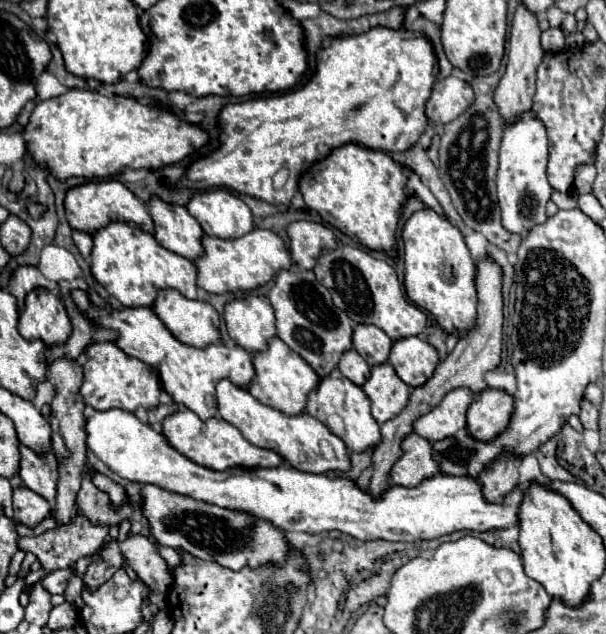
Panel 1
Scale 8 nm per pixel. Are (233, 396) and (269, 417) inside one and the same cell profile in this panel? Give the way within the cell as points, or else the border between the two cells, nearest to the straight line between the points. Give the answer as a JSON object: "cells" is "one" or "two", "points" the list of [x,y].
{"cells":"one","points":[[251,407]]}

